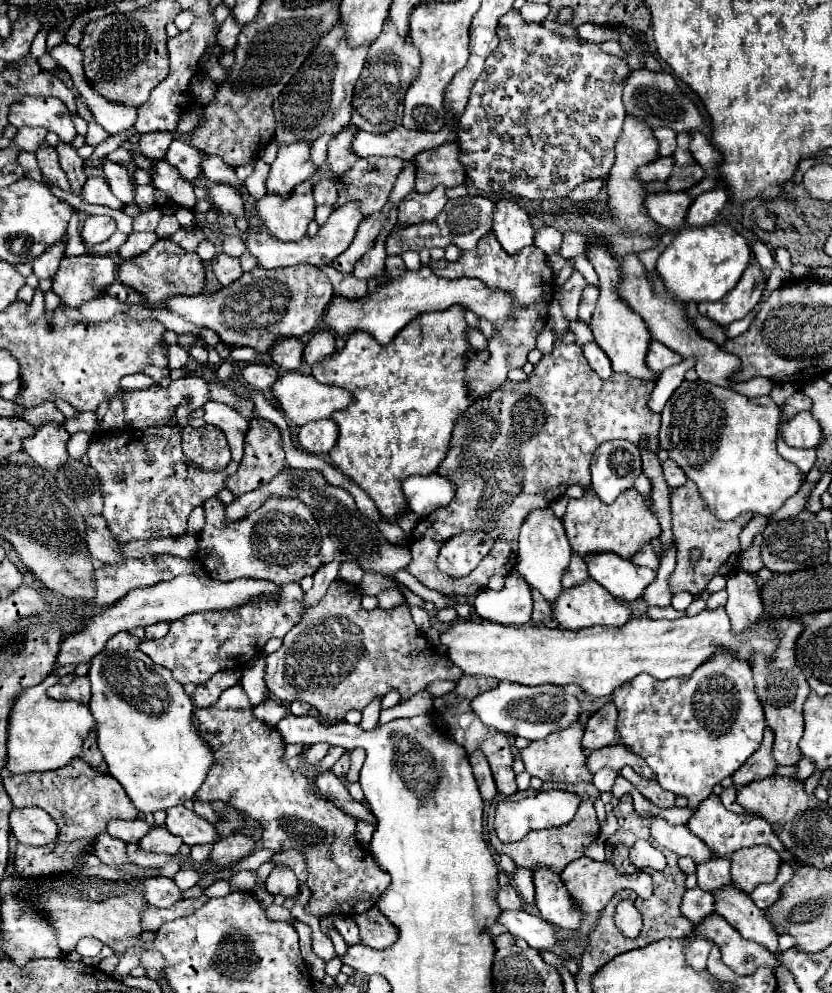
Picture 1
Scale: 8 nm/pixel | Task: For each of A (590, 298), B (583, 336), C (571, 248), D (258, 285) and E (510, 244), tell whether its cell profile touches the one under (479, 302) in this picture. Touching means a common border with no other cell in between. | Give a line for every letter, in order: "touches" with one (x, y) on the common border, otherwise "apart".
A: apart
B: apart
C: apart
D: touches (325, 309)
E: apart

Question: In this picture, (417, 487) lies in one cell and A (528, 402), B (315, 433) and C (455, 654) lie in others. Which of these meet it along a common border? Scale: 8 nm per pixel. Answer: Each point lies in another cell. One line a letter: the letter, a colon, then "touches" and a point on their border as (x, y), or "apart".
A: touches (450, 500)
B: apart
C: apart

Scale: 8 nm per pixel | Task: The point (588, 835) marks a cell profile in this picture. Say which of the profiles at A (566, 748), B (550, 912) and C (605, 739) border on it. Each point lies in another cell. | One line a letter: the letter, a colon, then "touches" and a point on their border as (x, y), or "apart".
A: touches (576, 782)
B: touches (548, 867)
C: apart

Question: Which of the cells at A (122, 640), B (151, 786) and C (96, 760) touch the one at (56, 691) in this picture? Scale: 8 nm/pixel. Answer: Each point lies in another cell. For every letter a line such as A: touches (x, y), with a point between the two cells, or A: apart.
A: apart
B: touches (90, 689)
C: apart

